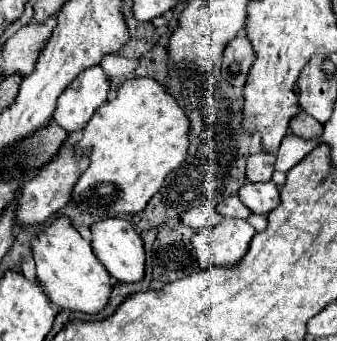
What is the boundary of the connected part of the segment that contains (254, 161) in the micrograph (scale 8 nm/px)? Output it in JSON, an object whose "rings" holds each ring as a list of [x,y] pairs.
{"rings":[[[259,152],[247,158],[247,180],[249,182],[267,182],[271,180],[273,174],[273,162],[275,154],[269,152]]]}

